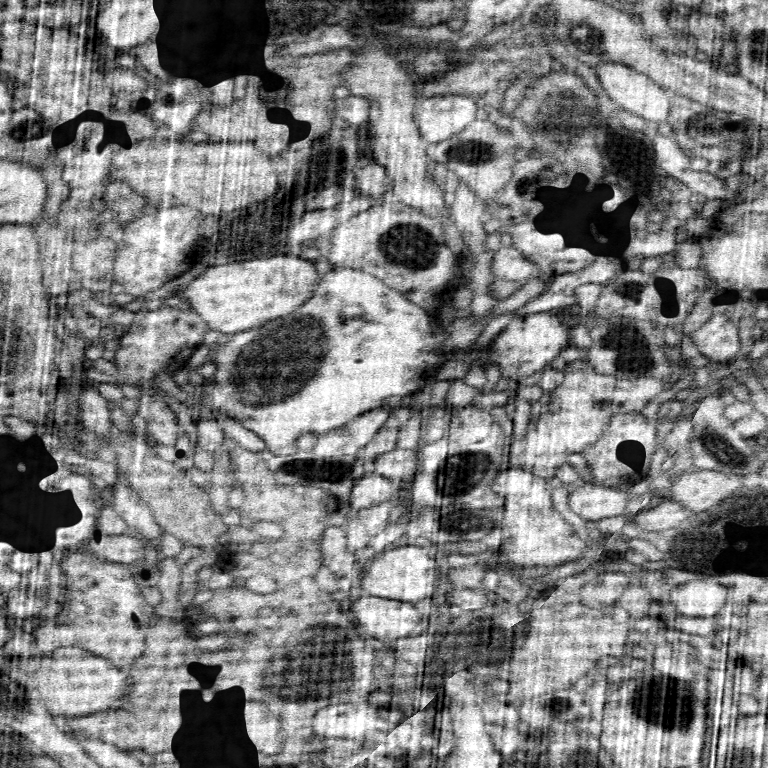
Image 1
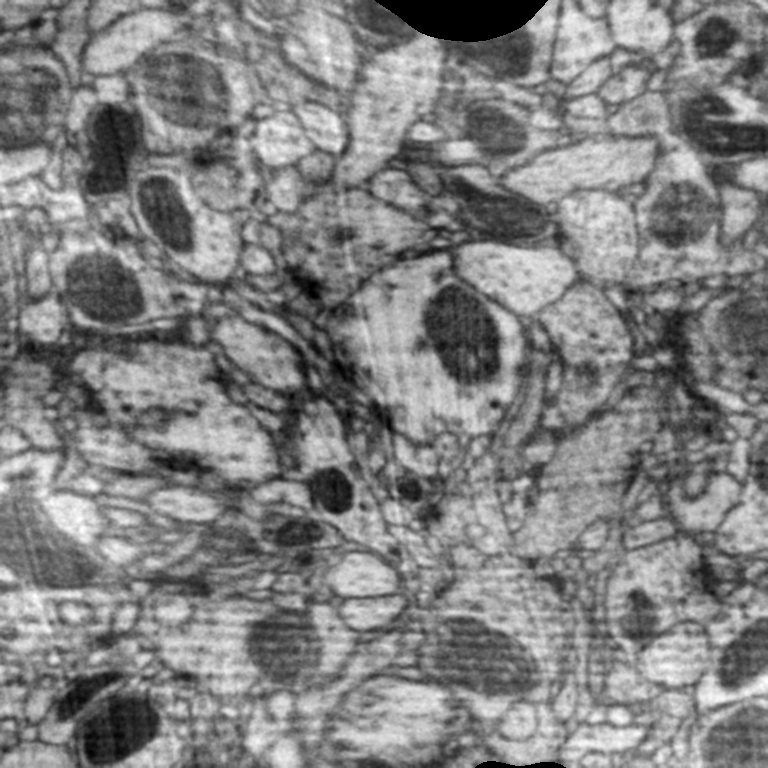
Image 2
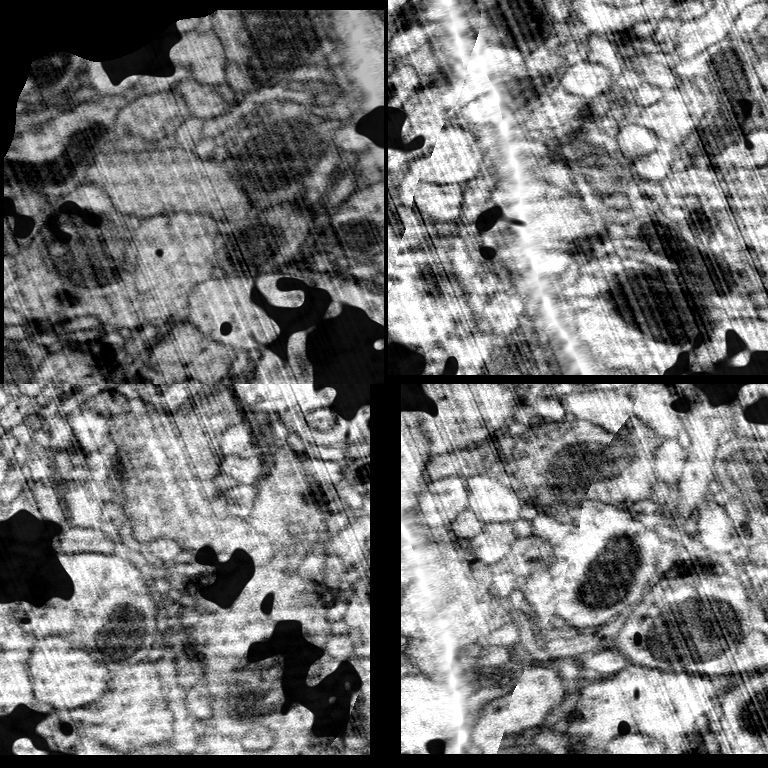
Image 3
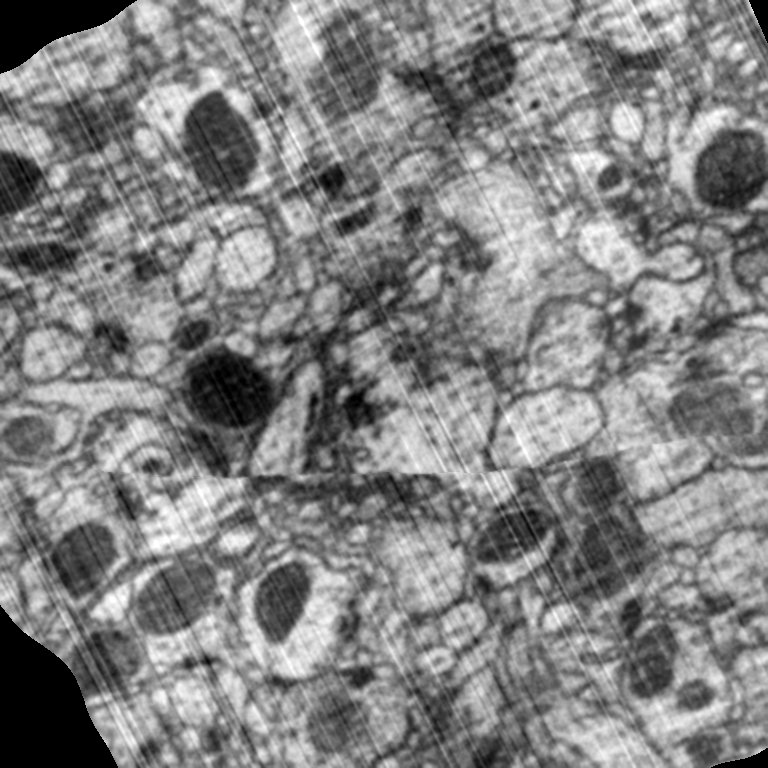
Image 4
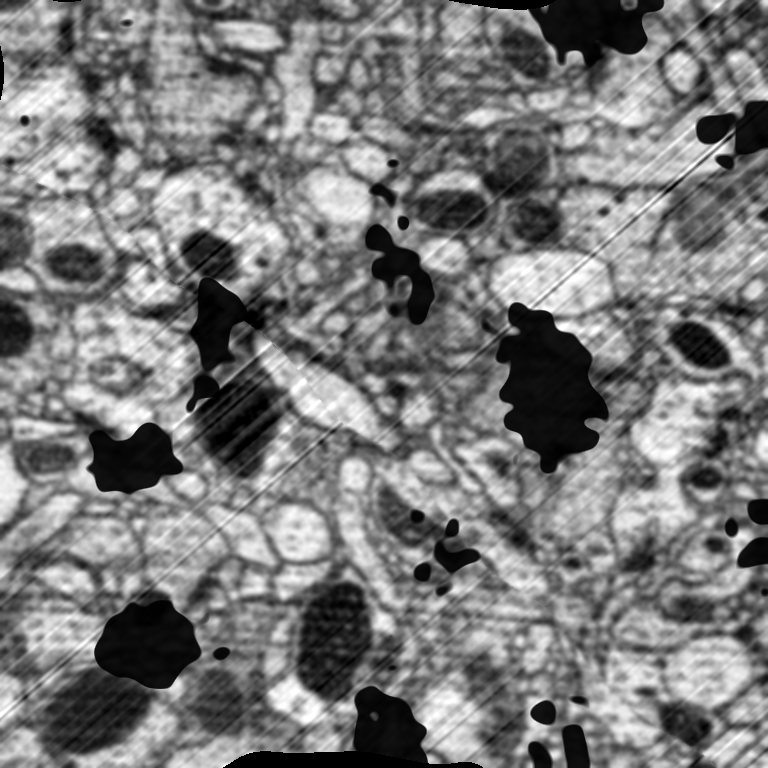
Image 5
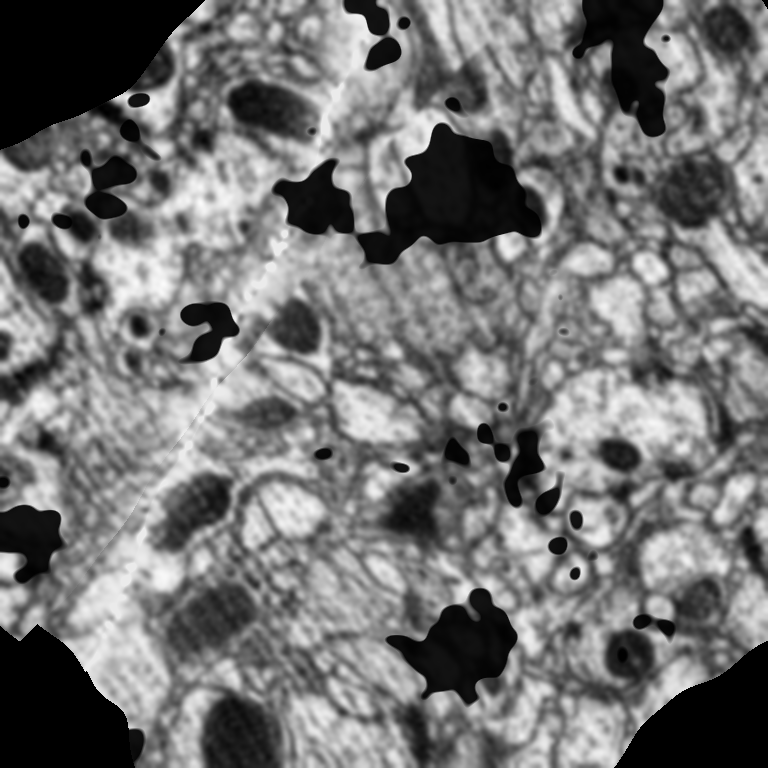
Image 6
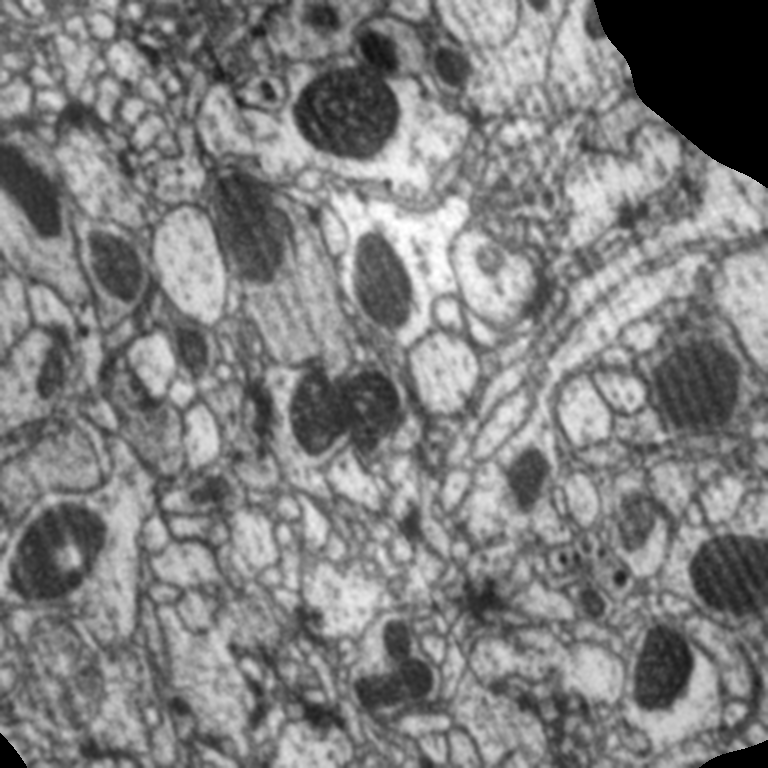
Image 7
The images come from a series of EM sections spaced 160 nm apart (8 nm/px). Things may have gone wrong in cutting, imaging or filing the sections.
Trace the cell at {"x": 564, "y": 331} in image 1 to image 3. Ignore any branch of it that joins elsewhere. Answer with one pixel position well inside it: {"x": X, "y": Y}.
{"x": 521, "y": 699}

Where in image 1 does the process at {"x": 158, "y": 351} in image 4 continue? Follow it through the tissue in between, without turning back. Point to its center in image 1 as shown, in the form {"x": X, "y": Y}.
{"x": 592, "y": 502}

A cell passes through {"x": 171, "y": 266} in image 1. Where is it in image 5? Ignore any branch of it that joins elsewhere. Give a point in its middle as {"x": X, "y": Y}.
{"x": 619, "y": 226}

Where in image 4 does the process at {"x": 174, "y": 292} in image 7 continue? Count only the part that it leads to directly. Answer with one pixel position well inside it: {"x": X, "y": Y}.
{"x": 538, "y": 426}

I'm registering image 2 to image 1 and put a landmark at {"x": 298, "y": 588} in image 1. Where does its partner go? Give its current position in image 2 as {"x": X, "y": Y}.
{"x": 471, "y": 588}

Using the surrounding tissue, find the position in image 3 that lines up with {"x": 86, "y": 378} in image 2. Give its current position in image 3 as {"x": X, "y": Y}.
{"x": 698, "y": 721}

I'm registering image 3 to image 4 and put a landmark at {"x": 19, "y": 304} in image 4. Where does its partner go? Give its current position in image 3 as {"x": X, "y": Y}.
{"x": 676, "y": 182}

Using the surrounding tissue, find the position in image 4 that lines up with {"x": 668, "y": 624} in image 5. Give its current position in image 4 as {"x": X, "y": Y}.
{"x": 522, "y": 67}

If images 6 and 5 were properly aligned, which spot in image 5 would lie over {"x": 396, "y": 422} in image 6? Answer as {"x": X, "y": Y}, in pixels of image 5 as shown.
{"x": 352, "y": 414}

